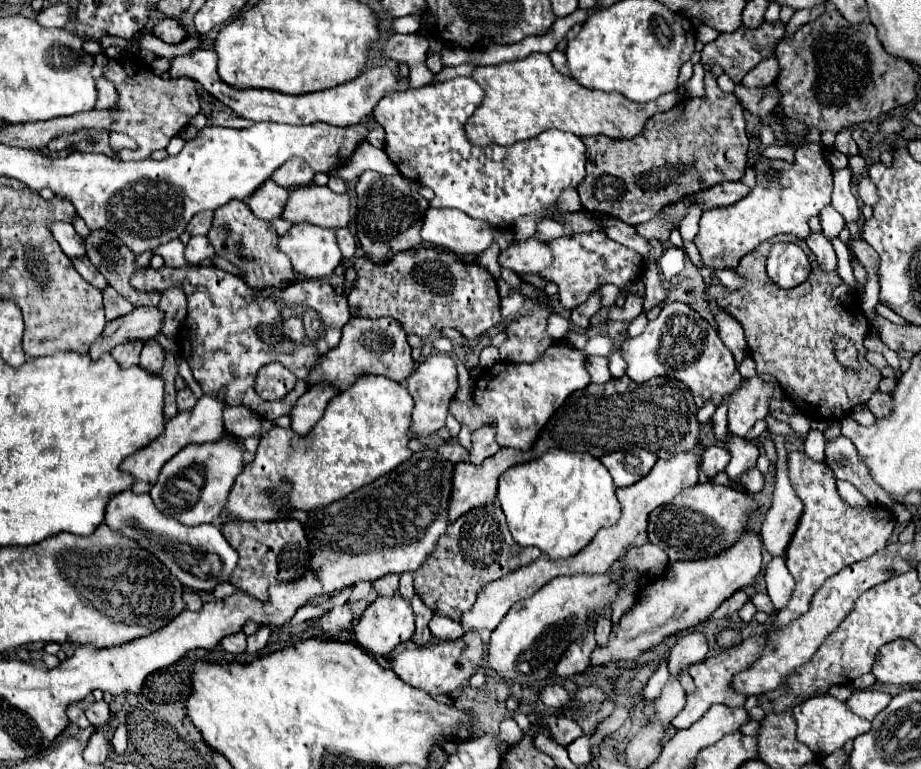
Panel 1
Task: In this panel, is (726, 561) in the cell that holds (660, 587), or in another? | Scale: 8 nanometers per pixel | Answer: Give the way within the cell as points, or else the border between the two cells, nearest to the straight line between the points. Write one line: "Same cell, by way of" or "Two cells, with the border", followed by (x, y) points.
Same cell, by way of (685, 579)

